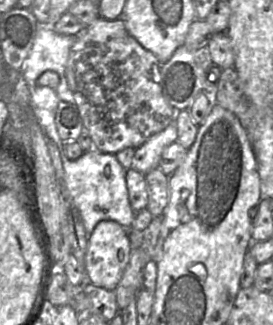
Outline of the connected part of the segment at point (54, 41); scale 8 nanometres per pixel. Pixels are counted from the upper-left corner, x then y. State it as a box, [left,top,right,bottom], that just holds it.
[21,23,78,150]

